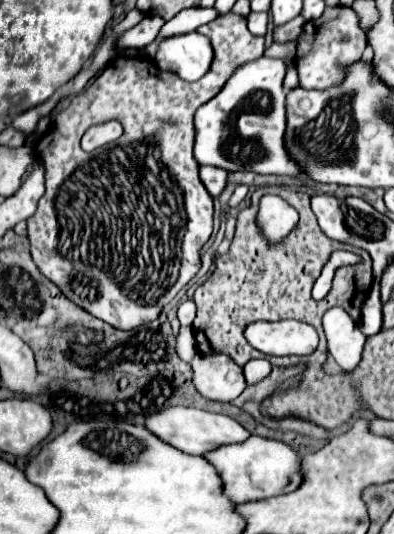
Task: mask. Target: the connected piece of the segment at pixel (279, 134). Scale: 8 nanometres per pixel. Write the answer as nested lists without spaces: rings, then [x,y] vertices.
[[[258,58],[240,66],[226,82],[222,92],[196,112],[196,146],[194,156],[200,164],[224,168],[228,172],[252,170],[258,174],[304,176],[304,168],[296,162],[286,144],[286,92],[284,62],[274,58]]]

